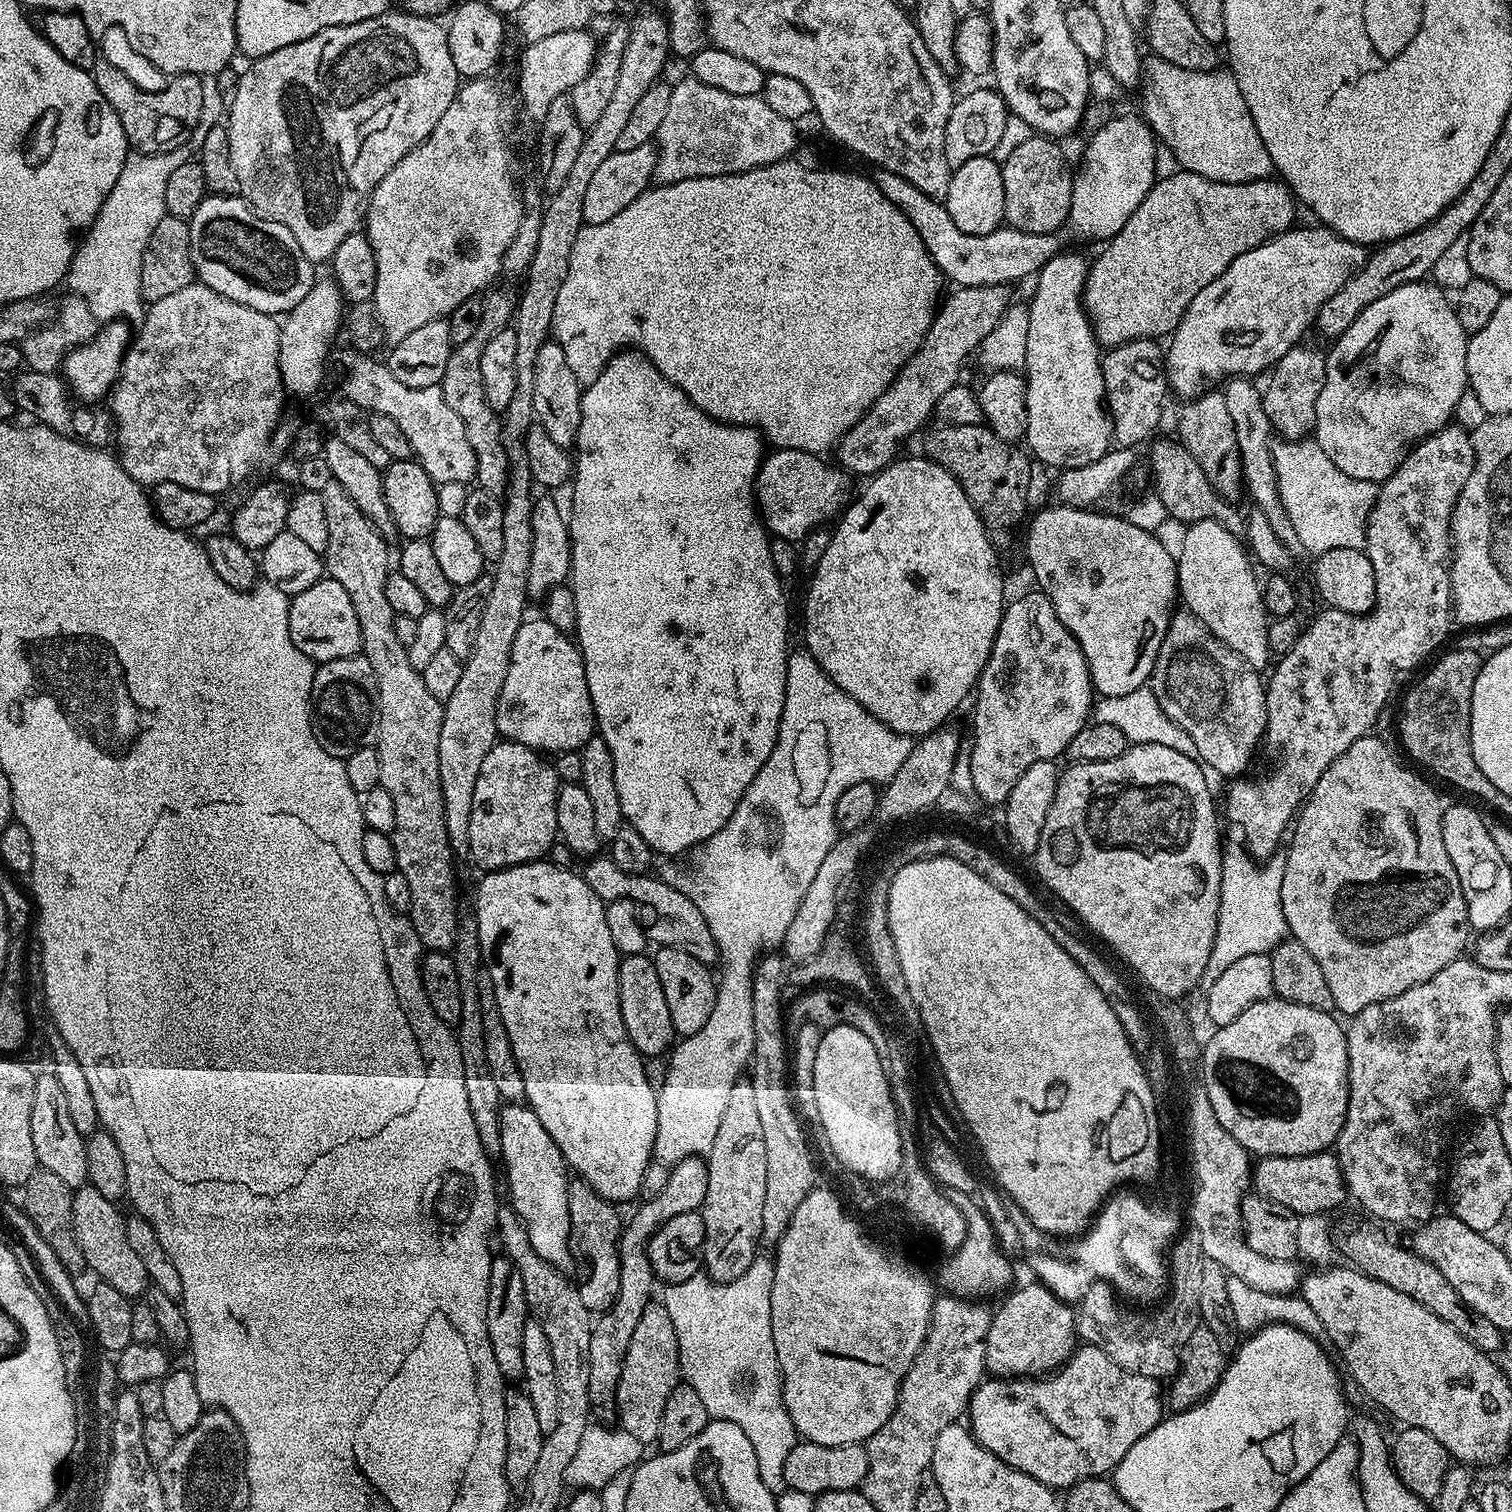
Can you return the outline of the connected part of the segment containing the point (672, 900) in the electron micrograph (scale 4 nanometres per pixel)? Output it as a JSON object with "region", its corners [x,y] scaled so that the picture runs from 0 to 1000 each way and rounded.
{"region":[[[399,565],[391,567],[387,571],[389,572],[385,575],[385,579],[388,586],[390,586],[390,589],[393,589],[397,595],[419,597],[419,604],[422,604],[422,610],[429,625],[445,627],[454,631],[455,634],[466,639],[471,639],[471,637],[473,638],[476,636],[476,626],[472,623],[472,618],[470,618],[467,607],[464,607],[464,602],[462,602],[462,599],[459,599],[459,597],[454,594],[454,591],[441,585],[438,581],[434,580],[433,582],[431,578],[423,579],[414,575],[409,575],[407,571]]]}

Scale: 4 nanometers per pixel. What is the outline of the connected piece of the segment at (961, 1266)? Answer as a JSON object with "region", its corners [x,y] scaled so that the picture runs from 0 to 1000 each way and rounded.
{"region":[[[624,786],[624,788],[626,792],[628,792],[629,796],[636,800],[636,806],[639,806],[639,828],[641,828],[643,831],[641,833],[634,833],[634,830],[632,829],[626,831],[627,834],[622,839],[622,847],[620,844],[621,854],[636,858],[653,858],[651,857],[656,857],[661,854],[663,855],[669,847],[669,836],[661,823],[657,821],[659,819],[658,815],[653,808],[653,803],[648,799],[646,792],[628,786]]]}

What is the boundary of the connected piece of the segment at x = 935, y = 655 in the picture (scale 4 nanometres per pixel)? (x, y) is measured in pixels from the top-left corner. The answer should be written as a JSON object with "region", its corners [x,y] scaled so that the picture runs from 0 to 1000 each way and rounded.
{"region":[[[608,300],[601,302],[599,304],[593,303],[572,320],[574,321],[572,321],[571,326],[567,331],[565,329],[552,345],[549,361],[546,361],[544,372],[541,372],[541,374],[536,379],[537,387],[535,388],[534,395],[532,397],[532,423],[534,425],[532,426],[533,431],[558,458],[562,459],[565,464],[578,472],[578,475],[581,475],[595,486],[608,488],[620,483],[626,477],[624,476],[640,460],[641,462],[642,458],[645,456],[646,451],[648,449],[648,444],[652,440],[656,432],[661,416],[661,409],[664,408],[664,381],[661,379],[661,370],[659,368],[660,363],[653,355],[648,341],[644,337],[642,329],[639,329],[634,319],[623,308]]]}

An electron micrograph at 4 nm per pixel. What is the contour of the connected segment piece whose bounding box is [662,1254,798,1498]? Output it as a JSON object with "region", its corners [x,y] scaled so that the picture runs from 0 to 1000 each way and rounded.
{"region":[[[503,829],[488,845],[477,849],[472,849],[471,852],[466,853],[466,857],[442,857],[438,858],[438,862],[443,869],[443,874],[446,874],[446,882],[448,882],[450,911],[459,917],[459,920],[464,925],[471,939],[485,940],[485,943],[489,943],[491,948],[496,951],[496,956],[499,956],[499,964],[501,964],[501,975],[504,975],[507,985],[515,991],[521,985],[518,968],[528,954],[528,948],[519,929],[516,901],[512,893],[509,856],[512,851],[513,839],[513,835]]]}

